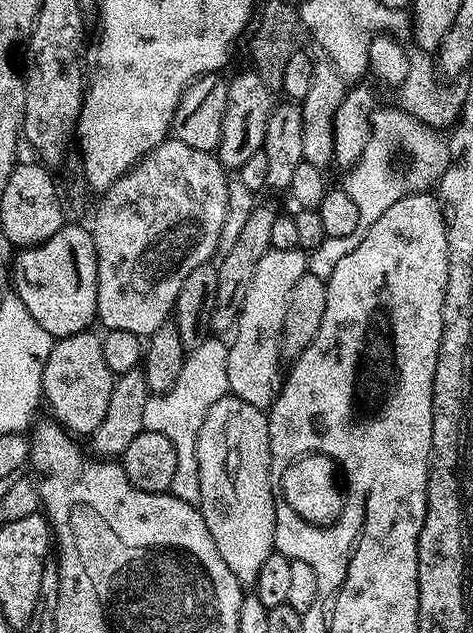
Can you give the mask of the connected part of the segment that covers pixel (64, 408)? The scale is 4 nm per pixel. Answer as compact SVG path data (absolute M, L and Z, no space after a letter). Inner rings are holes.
M89 330L59 337L52 345L50 358L46 358L46 370L42 370L42 400L46 408L48 406L52 411L49 412L51 419L68 429L69 433L84 438L91 437L92 432L98 430L102 418L106 418L106 406L110 406L110 390L114 383L110 366L106 366L106 358L102 354L102 339L94 333L95 331Z

